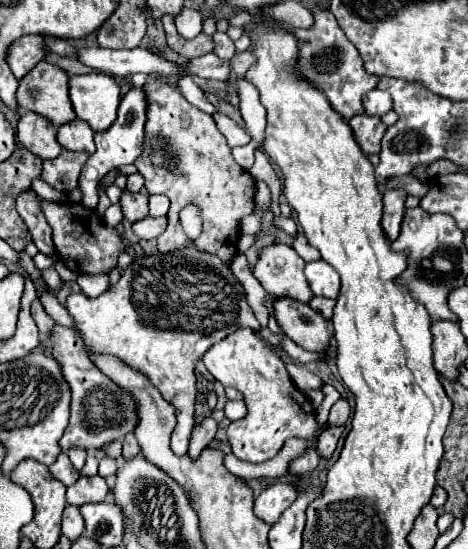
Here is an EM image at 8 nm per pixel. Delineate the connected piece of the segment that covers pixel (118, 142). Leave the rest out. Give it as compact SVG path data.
M131 87L123 99L121 99L121 105L119 105L119 115L115 119L115 123L111 125L111 131L105 131L103 135L99 135L99 139L95 139L95 145L97 145L97 151L89 157L89 161L85 163L83 171L81 171L81 177L79 177L79 187L83 189L83 203L85 207L91 207L95 209L97 203L99 203L99 197L95 195L95 189L97 189L97 183L99 179L109 173L111 169L117 169L121 165L127 165L127 163L135 163L135 159L143 153L143 139L145 139L145 123L147 123L147 93L143 89L137 89L137 87Z

